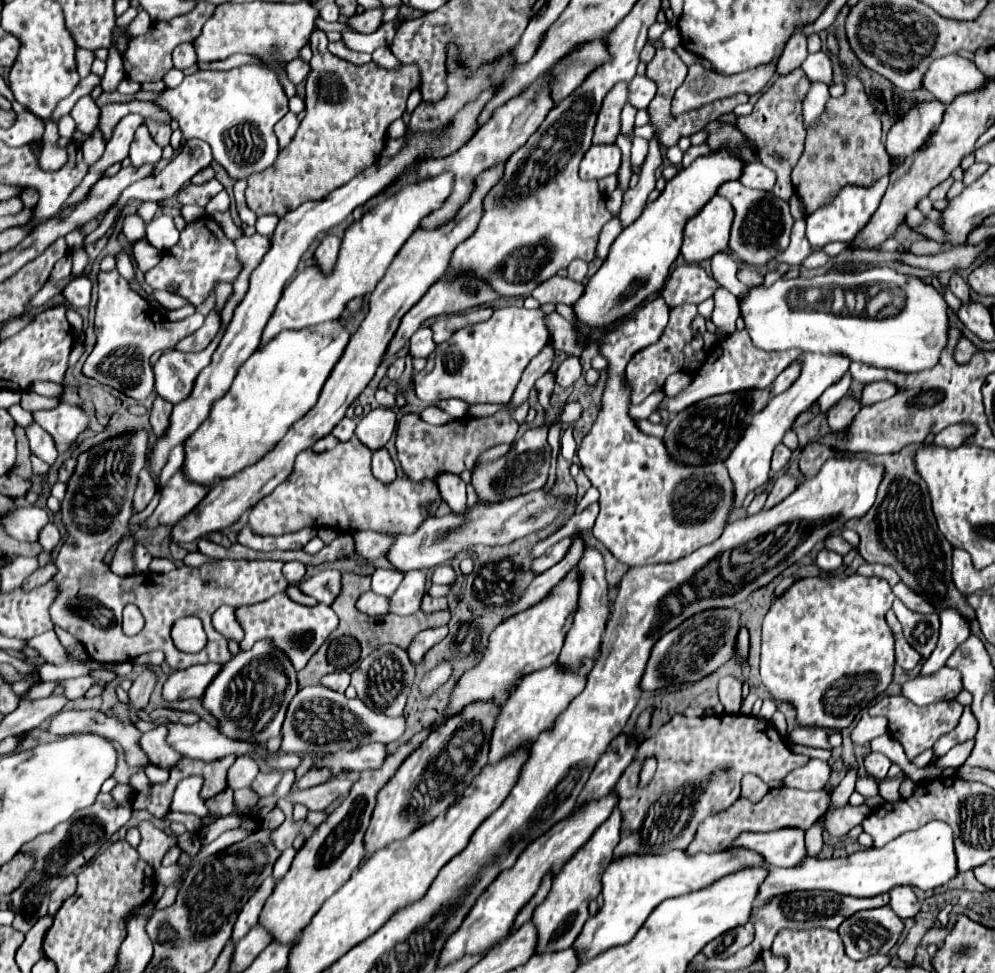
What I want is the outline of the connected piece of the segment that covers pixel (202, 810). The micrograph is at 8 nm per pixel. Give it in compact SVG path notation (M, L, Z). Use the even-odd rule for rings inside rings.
M195 776L195 778L197 780L187 778L187 780L179 782L177 792L175 792L171 802L171 811L189 812L189 814L195 814L195 816L207 816L209 814L209 810L205 808L203 800L199 796L203 780L199 776Z

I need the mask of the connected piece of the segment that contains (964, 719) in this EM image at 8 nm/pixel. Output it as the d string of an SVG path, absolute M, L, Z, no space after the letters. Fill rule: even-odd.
M965 706L965 712L957 724L957 728L945 736L941 736L937 740L937 744L933 746L935 750L935 756L943 756L949 748L965 742L965 740L971 740L973 736L977 734L977 718L973 718L973 712L971 712L971 706Z

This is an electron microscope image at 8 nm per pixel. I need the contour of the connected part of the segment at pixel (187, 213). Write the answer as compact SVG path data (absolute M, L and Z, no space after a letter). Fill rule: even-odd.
M186 205L181 209L181 215L187 223L193 222L206 215L205 208L197 205Z

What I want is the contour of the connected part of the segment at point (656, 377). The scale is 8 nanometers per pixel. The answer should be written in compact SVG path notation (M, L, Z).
M683 304L683 306L673 308L669 324L663 330L661 338L655 344L637 352L637 356L633 356L633 360L629 360L629 364L625 366L625 386L631 390L631 402L633 404L643 402L655 390L661 390L665 384L665 378L683 368L683 364L685 364L683 346L685 346L685 342L691 340L689 324L695 316L697 316L697 306L693 306L693 304Z

